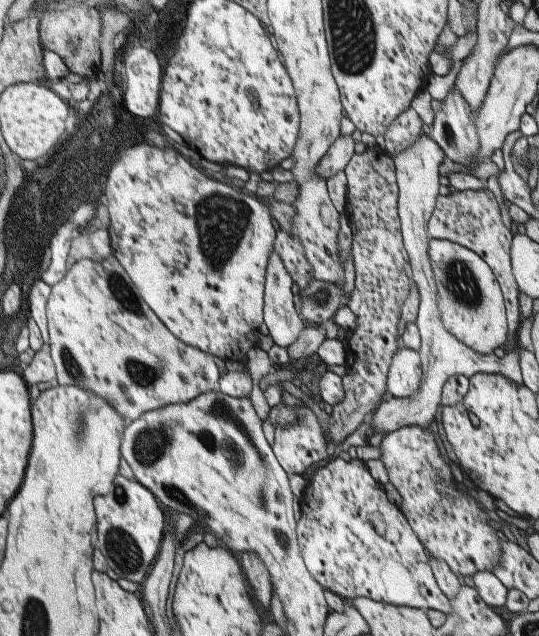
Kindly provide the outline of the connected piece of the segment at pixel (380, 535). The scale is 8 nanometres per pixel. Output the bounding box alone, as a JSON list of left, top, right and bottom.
[295,456,451,615]

